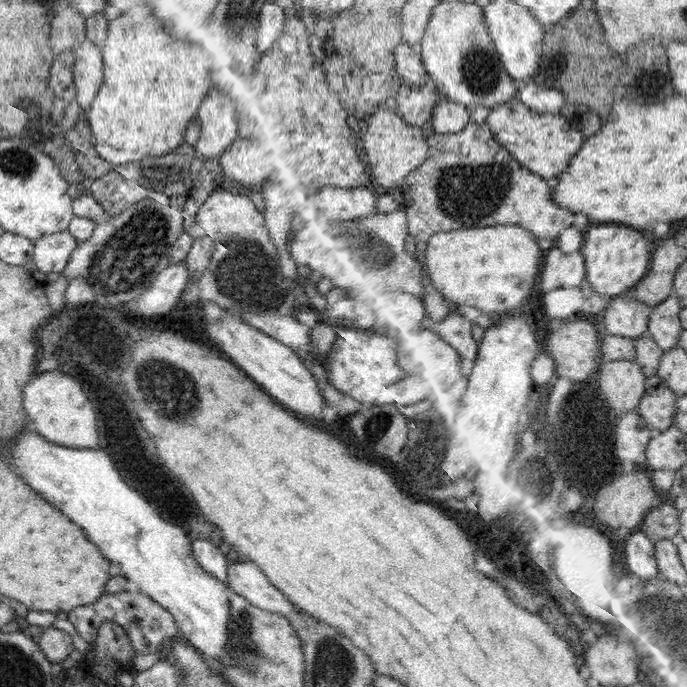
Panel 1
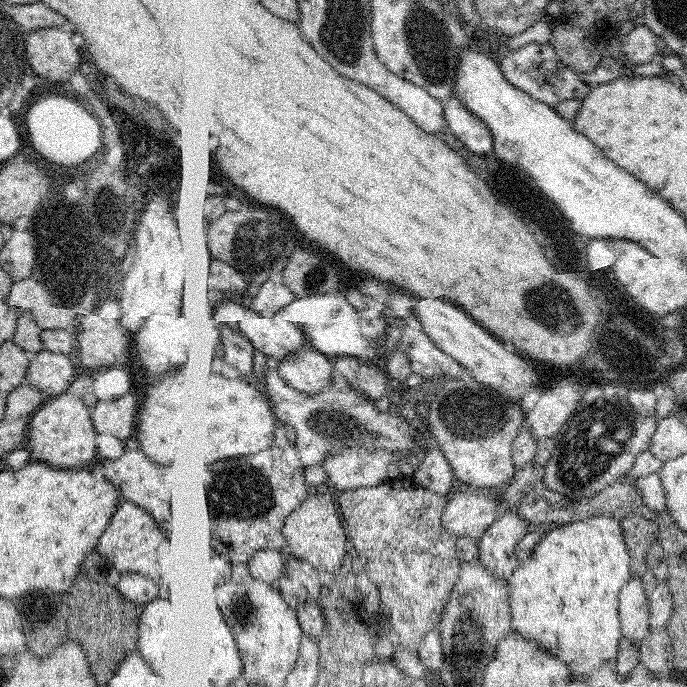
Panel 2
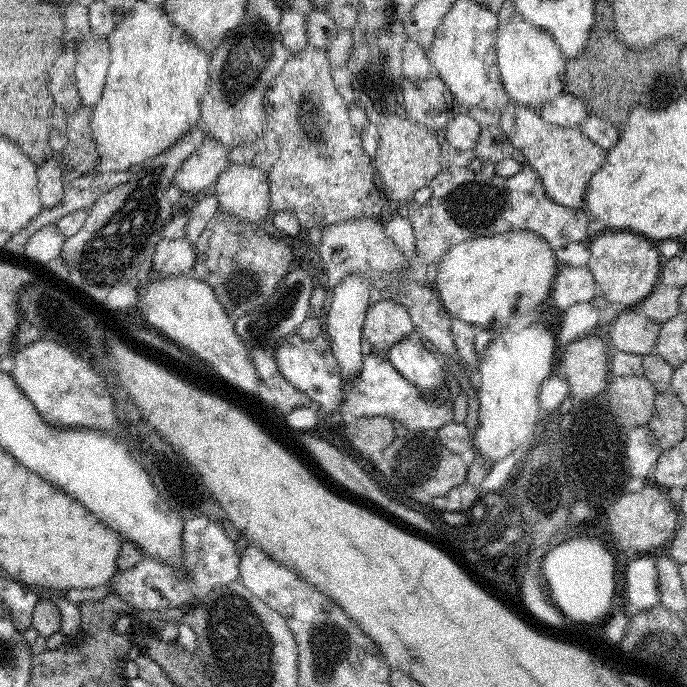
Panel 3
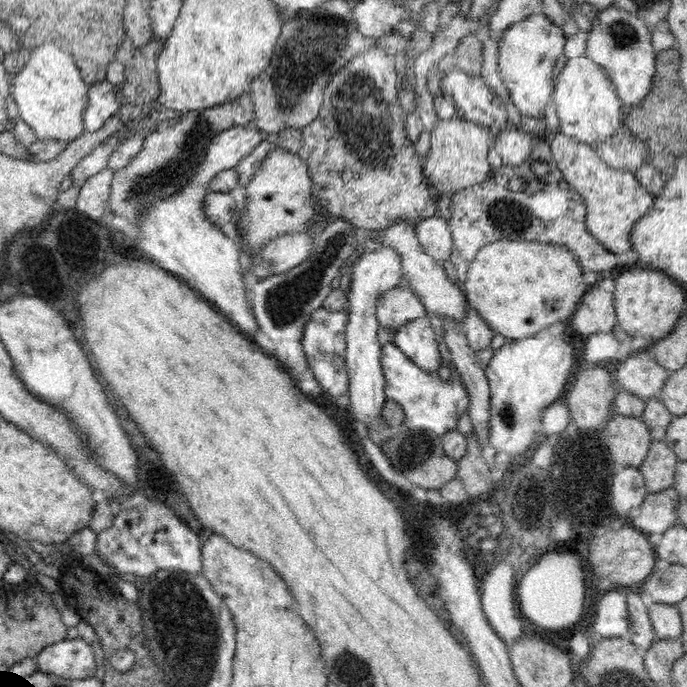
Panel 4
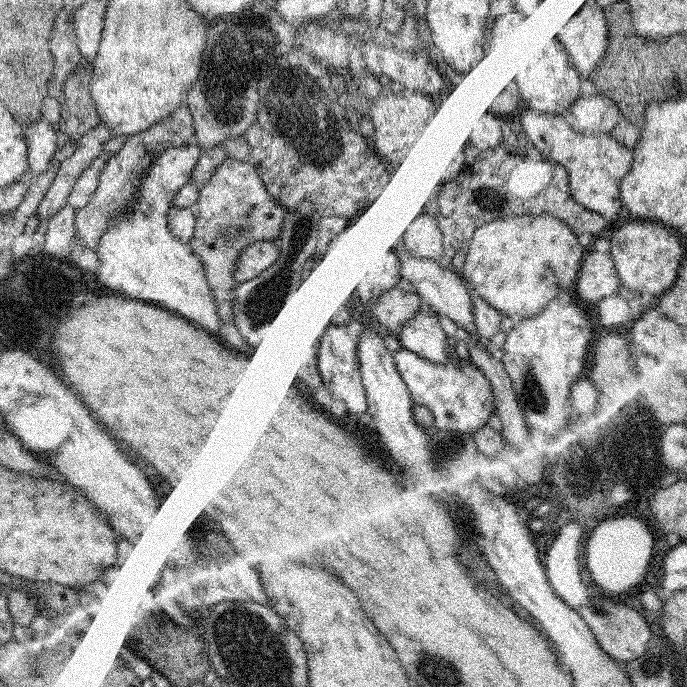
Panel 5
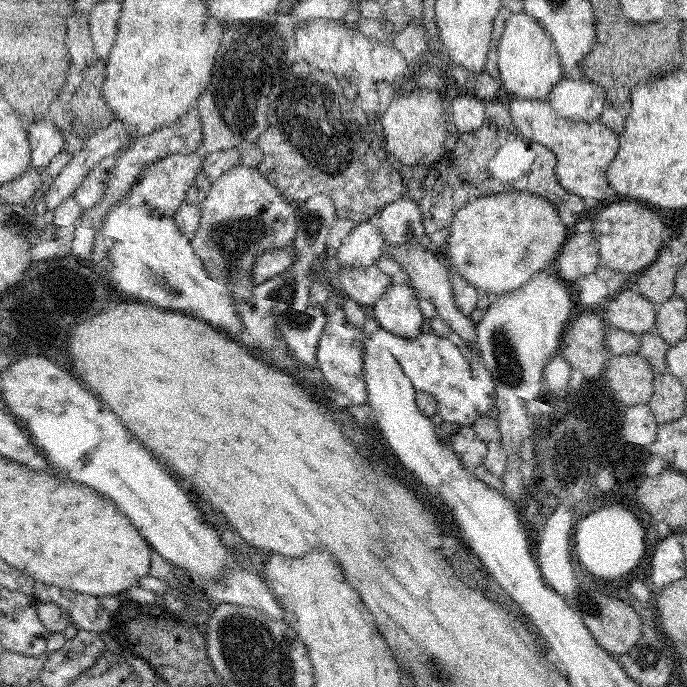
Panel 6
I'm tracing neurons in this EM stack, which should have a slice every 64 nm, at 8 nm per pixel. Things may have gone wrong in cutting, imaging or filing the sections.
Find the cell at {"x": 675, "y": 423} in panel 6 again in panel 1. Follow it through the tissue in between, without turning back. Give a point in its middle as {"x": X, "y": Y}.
{"x": 669, "y": 451}

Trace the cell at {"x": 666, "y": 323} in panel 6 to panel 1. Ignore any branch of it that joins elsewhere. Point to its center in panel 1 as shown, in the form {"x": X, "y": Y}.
{"x": 665, "y": 328}

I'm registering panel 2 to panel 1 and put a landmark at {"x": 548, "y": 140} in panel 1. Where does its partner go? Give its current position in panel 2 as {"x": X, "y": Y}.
{"x": 134, "y": 544}

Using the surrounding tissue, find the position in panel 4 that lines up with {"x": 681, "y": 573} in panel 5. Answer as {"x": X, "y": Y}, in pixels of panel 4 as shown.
{"x": 614, "y": 619}

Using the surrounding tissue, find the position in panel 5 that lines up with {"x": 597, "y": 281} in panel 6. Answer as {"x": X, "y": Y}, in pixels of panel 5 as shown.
{"x": 620, "y": 300}

